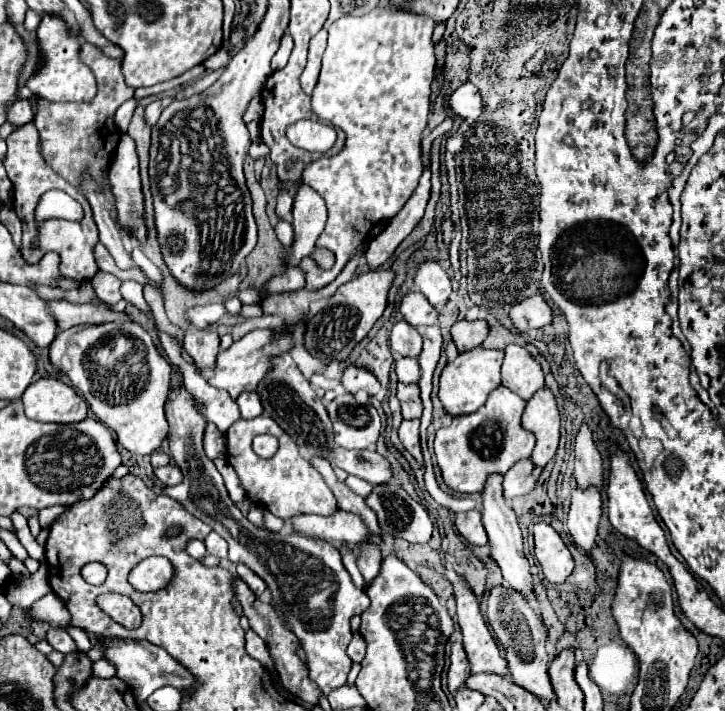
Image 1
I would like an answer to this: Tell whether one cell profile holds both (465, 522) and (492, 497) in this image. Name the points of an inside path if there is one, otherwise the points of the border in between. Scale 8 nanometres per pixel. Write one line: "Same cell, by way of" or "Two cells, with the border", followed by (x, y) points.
Two cells, with the border (479, 506), (481, 508), (482, 521), (486, 533), (488, 534), (489, 544)

